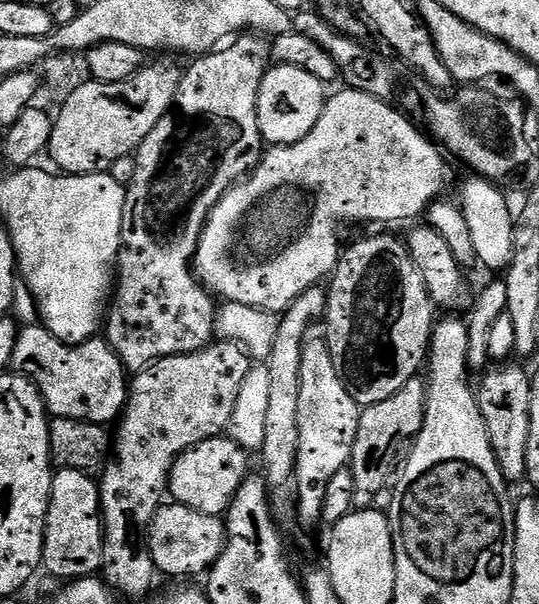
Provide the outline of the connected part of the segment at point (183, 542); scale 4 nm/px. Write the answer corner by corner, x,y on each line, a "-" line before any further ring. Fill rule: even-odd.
177,503
163,504
148,534
155,570
170,577
194,577
213,569
226,545
226,526
222,517
204,515

